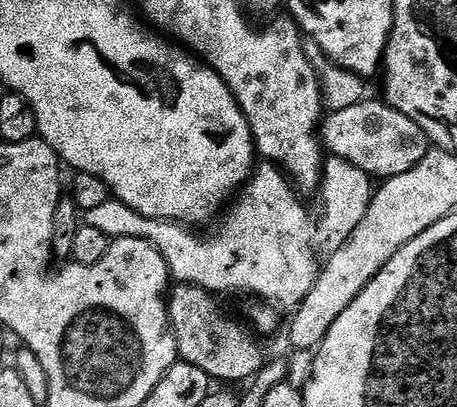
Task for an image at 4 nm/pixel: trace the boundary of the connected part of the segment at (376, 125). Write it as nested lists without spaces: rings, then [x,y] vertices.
[[[364,100],[343,111],[332,111],[324,119],[319,133],[324,149],[332,157],[363,168],[365,174],[377,180],[399,176],[399,172],[411,172],[411,168],[415,168],[415,164],[419,164],[431,149],[427,132],[423,132],[411,116],[403,116],[403,112],[381,100]]]

